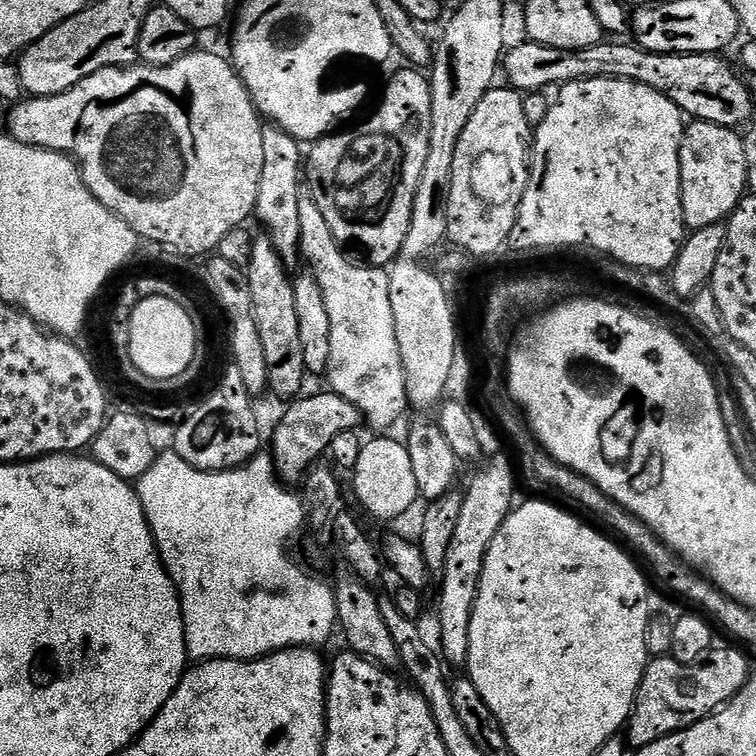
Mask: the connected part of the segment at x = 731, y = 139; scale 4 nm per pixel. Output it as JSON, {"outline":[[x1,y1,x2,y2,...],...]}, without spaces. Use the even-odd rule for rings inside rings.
{"outline":[[705,120,689,123,680,147,680,189,684,223,689,229,725,223,749,191,743,135]]}

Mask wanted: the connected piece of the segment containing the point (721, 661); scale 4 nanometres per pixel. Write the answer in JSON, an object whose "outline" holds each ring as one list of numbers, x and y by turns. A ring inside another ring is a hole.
{"outline":[[713,647,706,657,707,662,699,664,683,664,671,654,649,659,636,695,636,705,626,725,627,747,632,750,645,748,650,742,658,742,658,738,686,730,732,700,750,675,747,658,739,652,739,647,736,648]]}

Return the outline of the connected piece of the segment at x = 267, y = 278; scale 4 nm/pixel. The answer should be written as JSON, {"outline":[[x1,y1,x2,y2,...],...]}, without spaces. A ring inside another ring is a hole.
{"outline":[[263,234,257,235,252,241,246,273,253,303,254,323,261,338,262,354,266,354,268,388,283,402,291,401,305,391,306,379,306,361,298,331,298,309,294,307,293,277,285,268,278,250,274,250,272,243]]}

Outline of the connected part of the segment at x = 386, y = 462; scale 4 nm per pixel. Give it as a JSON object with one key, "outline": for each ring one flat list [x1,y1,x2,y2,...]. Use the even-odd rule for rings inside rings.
{"outline":[[396,440,367,441,362,454,358,454,358,466,351,476,361,506,380,520,396,520,406,515,420,496,414,465,410,463,410,454,401,441,400,444]]}

